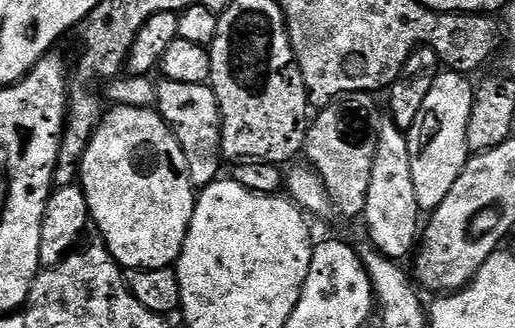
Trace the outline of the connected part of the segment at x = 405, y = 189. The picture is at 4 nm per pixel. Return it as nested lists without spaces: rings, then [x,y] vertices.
[[[392,122],[382,123],[377,130],[375,166],[371,166],[371,186],[367,190],[367,206],[363,217],[363,223],[369,227],[368,243],[388,259],[404,261],[404,256],[418,247],[421,219],[422,210],[415,202],[415,182],[411,182],[409,137]]]

